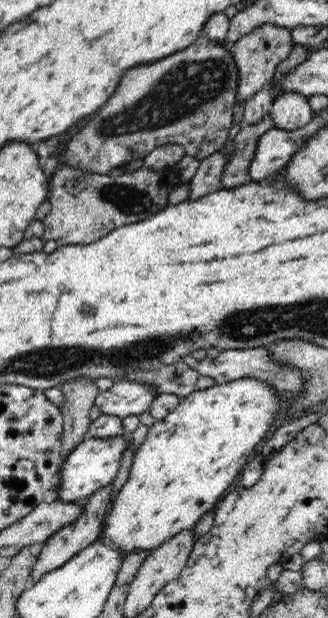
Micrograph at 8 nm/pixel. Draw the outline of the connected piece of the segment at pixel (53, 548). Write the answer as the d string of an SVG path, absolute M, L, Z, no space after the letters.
M113 484L105 485L91 493L84 501L83 512L77 517L75 522L64 526L56 533L53 533L42 548L40 555L36 558L34 565L31 567L31 575L34 583L36 583L46 572L59 568L64 565L70 558L74 557L79 551L86 549L88 545L100 538L103 521L105 520L107 511L111 507Z

